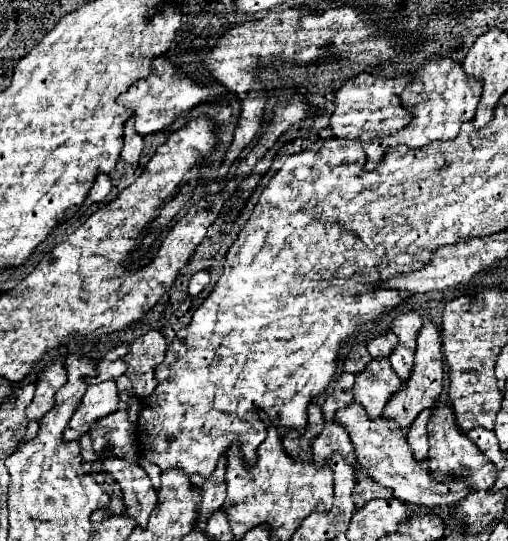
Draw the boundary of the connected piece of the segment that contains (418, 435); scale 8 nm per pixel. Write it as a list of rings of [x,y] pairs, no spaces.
[[[424,409],[418,419],[414,419],[414,425],[410,425],[406,439],[414,451],[416,459],[424,459],[428,453],[428,421],[432,419],[432,409]]]

